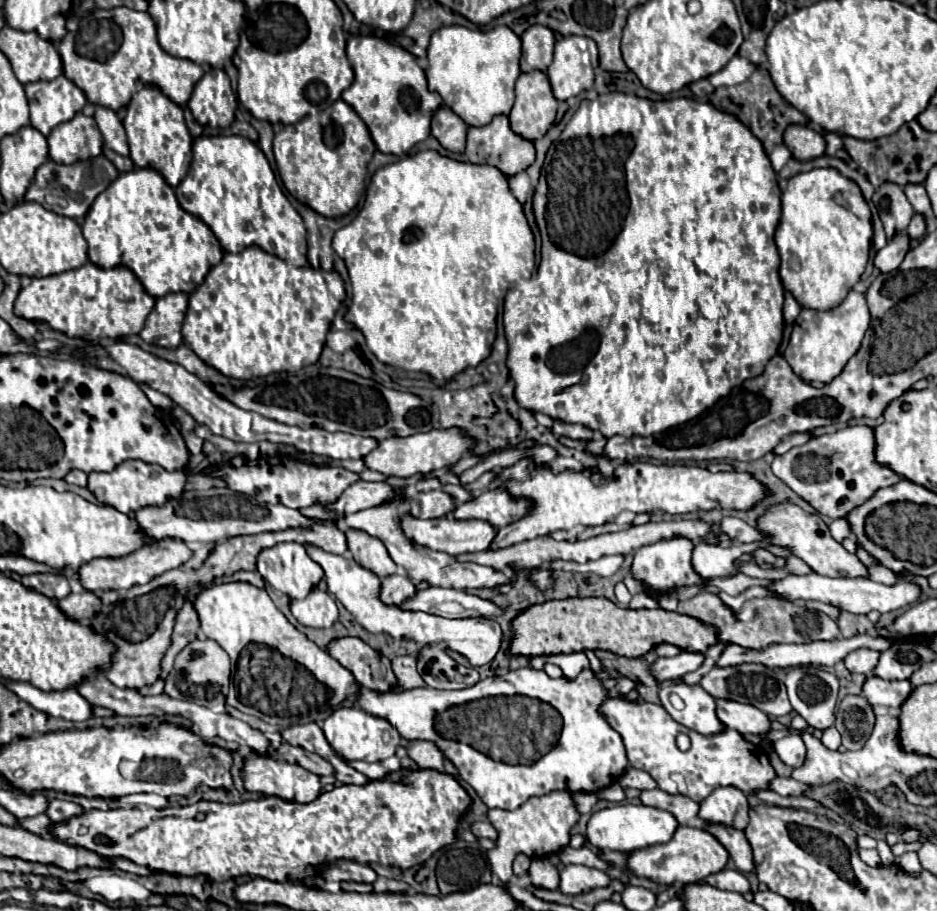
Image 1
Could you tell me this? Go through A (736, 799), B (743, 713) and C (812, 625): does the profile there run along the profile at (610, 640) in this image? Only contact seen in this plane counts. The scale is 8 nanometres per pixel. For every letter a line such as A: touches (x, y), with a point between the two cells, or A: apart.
A: apart
B: apart
C: touches (704, 622)

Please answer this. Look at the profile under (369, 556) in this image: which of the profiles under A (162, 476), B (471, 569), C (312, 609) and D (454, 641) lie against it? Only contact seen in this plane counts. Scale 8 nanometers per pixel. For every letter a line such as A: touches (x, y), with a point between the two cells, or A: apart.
A: apart
B: touches (380, 540)
C: apart
D: touches (362, 566)

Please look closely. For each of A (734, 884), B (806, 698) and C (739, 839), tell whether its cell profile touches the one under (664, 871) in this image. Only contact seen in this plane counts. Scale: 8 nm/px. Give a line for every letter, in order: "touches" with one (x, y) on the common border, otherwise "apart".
A: touches (712, 873)
B: apart
C: touches (717, 839)

